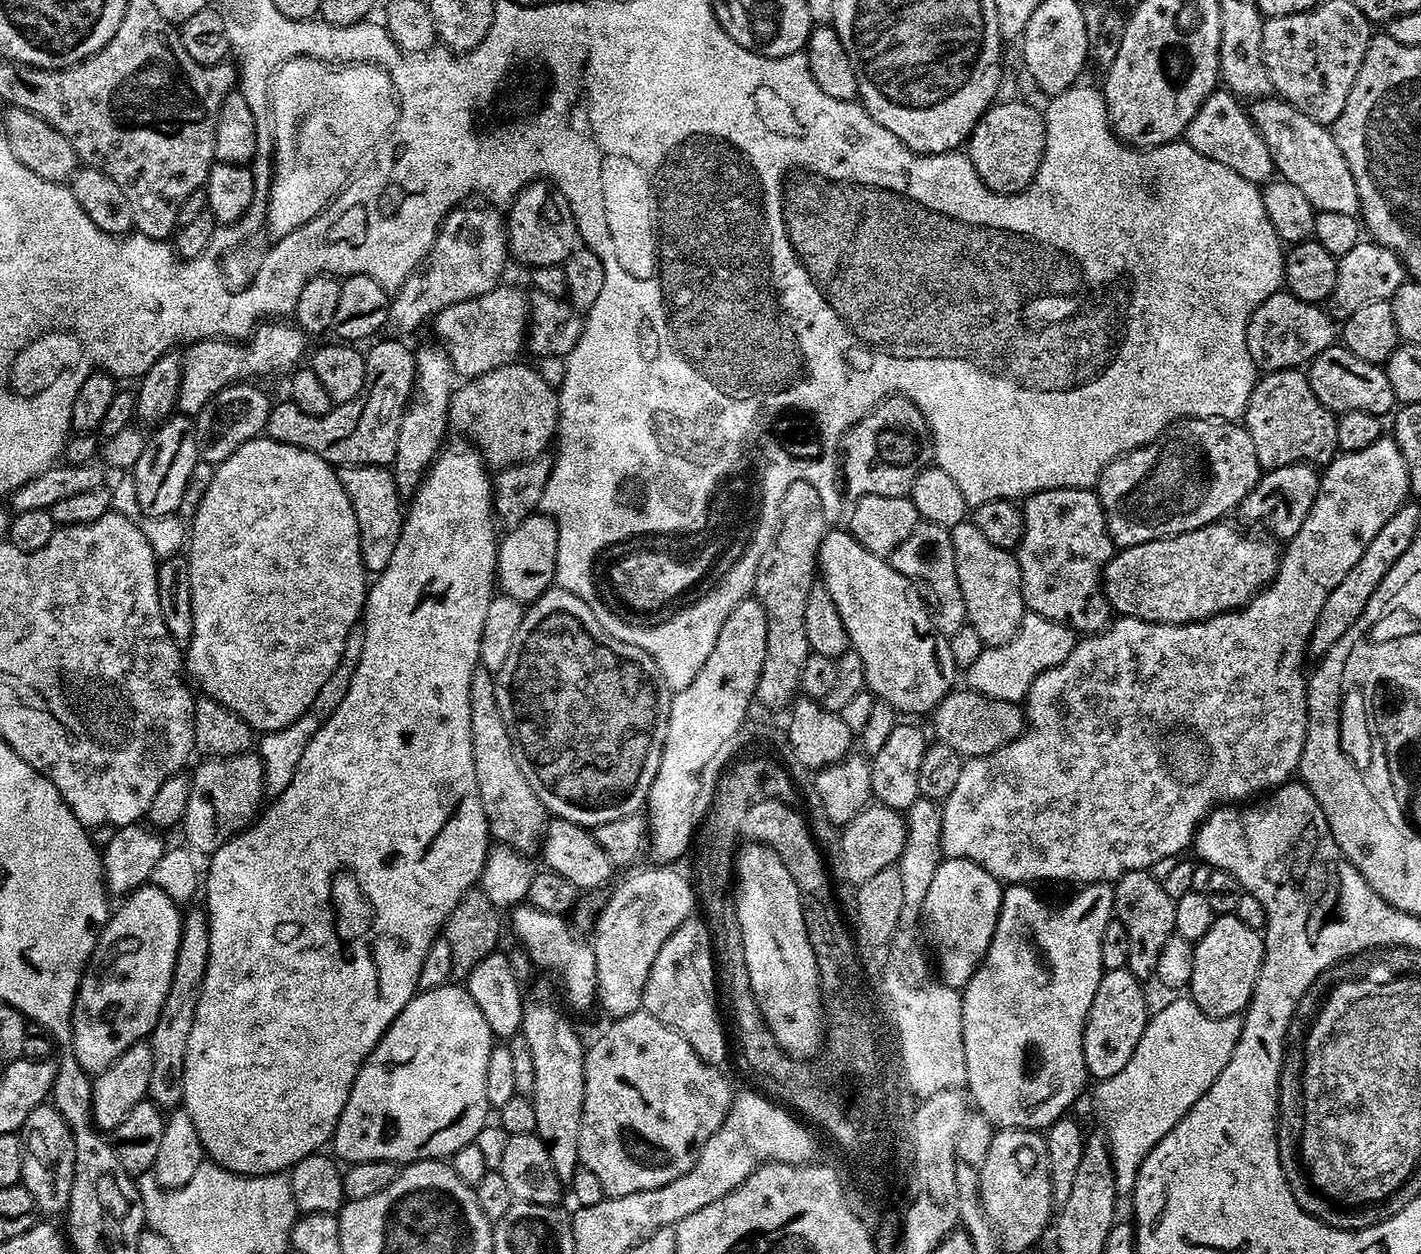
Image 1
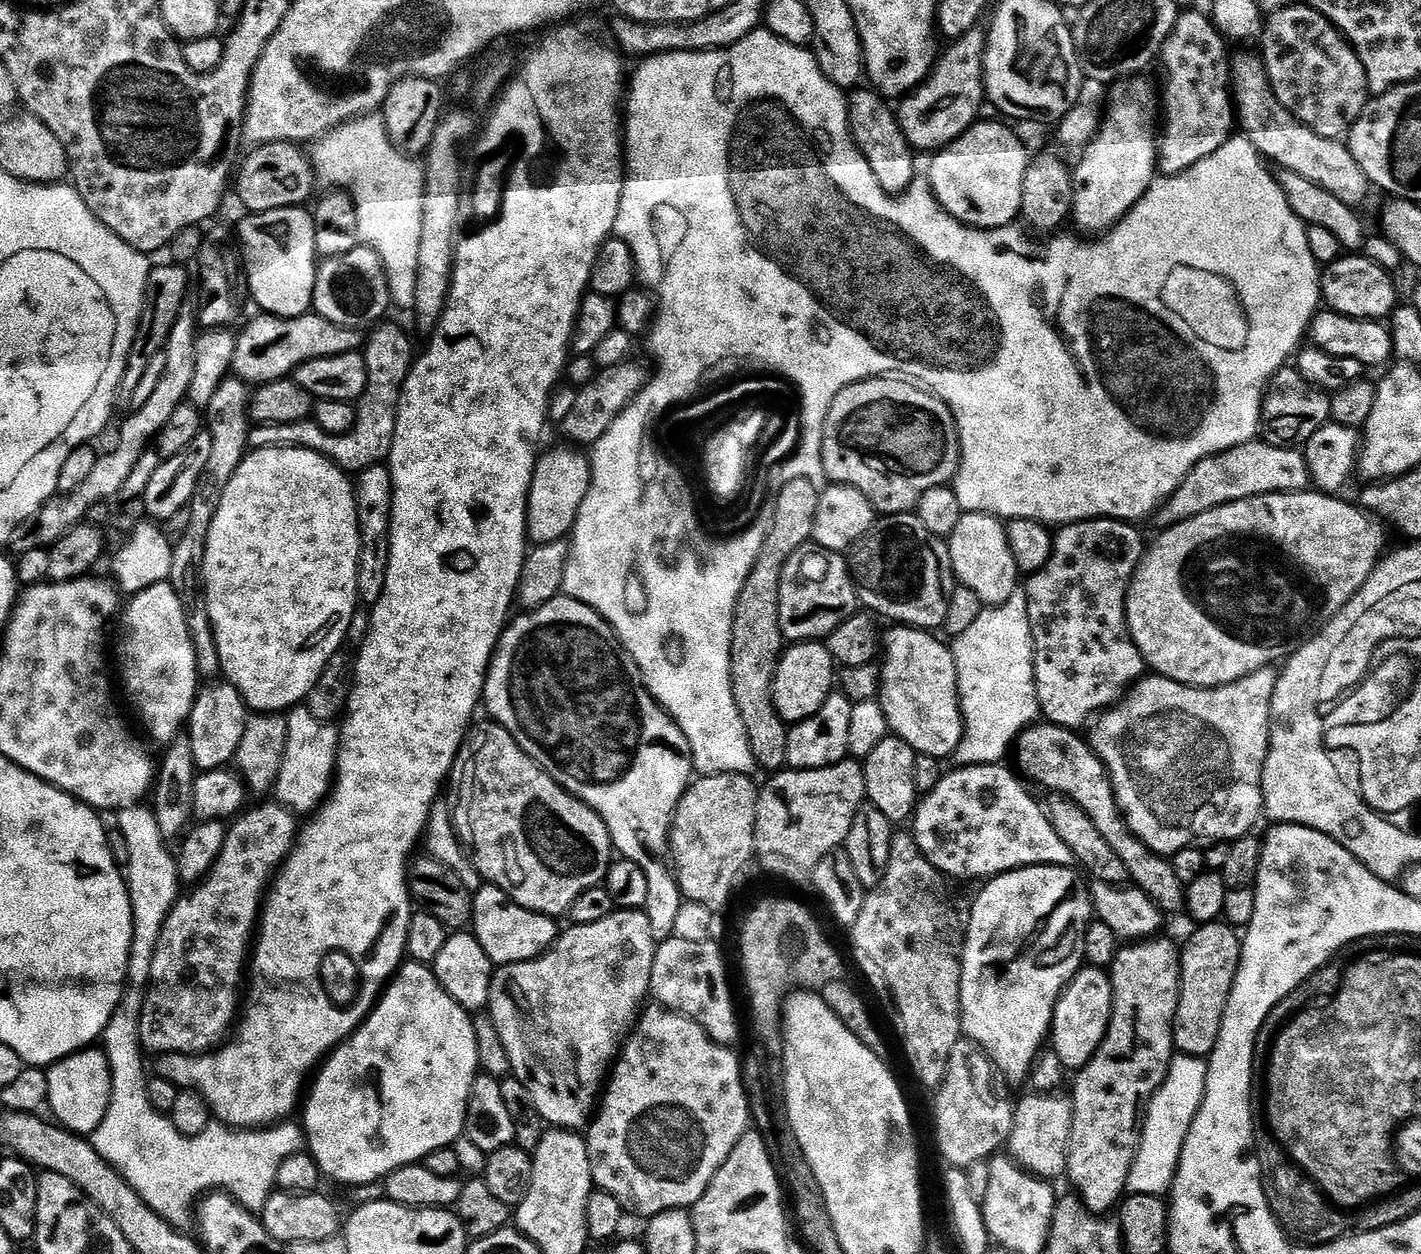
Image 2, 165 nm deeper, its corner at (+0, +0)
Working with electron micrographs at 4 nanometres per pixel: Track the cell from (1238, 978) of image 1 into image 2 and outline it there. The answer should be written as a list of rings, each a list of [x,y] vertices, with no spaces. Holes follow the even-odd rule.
[[[1227,922],[1201,924],[1195,930],[1180,954],[1180,1001],[1172,1039],[1177,1053],[1207,1058],[1212,1055],[1222,1030],[1226,1002],[1238,974],[1242,940],[1237,929]]]

